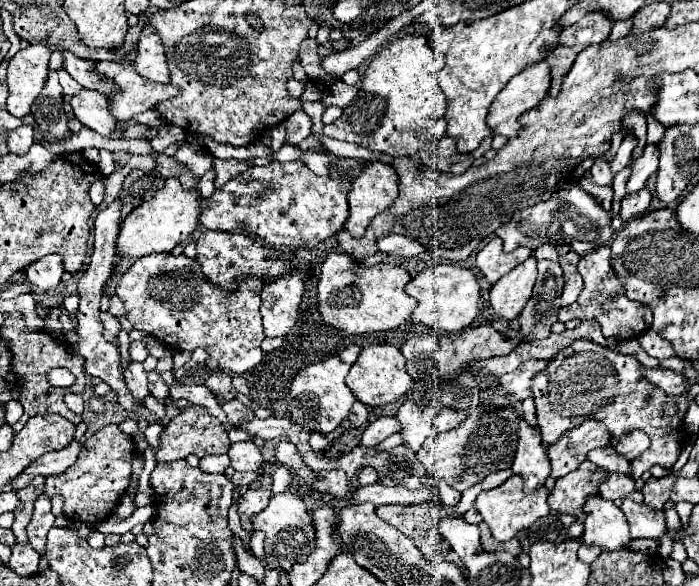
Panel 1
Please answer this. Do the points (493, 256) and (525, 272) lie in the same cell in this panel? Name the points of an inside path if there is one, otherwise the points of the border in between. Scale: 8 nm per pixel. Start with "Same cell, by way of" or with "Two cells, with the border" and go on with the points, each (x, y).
Two cells, with the border (489, 285), (496, 283), (498, 279), (510, 273), (514, 267), (523, 263), (533, 254)

